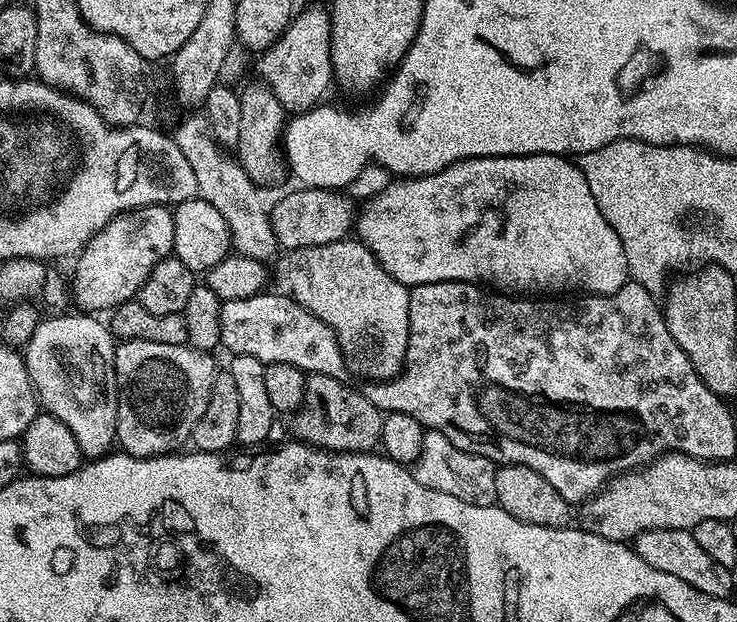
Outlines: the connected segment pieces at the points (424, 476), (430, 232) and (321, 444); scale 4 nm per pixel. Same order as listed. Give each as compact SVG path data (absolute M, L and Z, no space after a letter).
M428 430L422 438L422 450L414 465L414 475L418 483L430 490L438 490L438 494L451 494L461 502L470 502L470 506L490 506L496 504L494 478L497 467L490 458L482 458L482 454L458 450L446 434Z
M534 154L533 156L479 156L478 158L470 158L469 160L459 160L450 166L446 166L441 172L435 172L429 176L409 176L407 178L393 179L377 196L372 197L371 200L367 201L359 209L354 225L354 232L360 243L365 244L371 250L374 258L378 258L378 262L386 270L386 274L398 278L398 282L409 286L433 284L434 282L450 282L453 280L454 282L487 286L489 289L499 290L504 294L591 294L594 296L605 296L606 294L614 294L614 290L622 290L622 286L629 283L630 280L628 263L626 262L626 250L622 250L622 238L618 238L618 234L614 234L614 226L610 226L610 222L606 222L606 218L602 218L602 210L598 210L598 206L594 202L594 194L590 194L590 182L586 182L579 163L573 162L571 159L563 156L551 156L550 154Z
M311 373L304 382L304 403L296 409L292 428L295 439L313 447L324 448L327 452L370 452L380 444L384 416L364 396L363 391L347 388L342 380L335 380L326 374Z

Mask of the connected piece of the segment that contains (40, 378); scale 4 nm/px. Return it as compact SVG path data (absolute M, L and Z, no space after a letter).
M56 314L53 320L48 318L41 319L40 324L34 330L34 334L29 338L28 343L23 345L22 355L24 358L24 365L28 371L28 377L32 383L32 388L36 391L38 397L38 404L45 413L52 415L58 421L65 423L67 429L71 434L74 434L74 439L78 442L83 455L88 458L99 458L107 456L113 451L116 444L116 423L118 422L118 394L116 393L116 367L114 366L114 358L116 357L117 341L114 339L112 333L109 331L109 325L102 322L99 324L99 319L84 318L88 320L67 320L66 317L60 316L64 314Z

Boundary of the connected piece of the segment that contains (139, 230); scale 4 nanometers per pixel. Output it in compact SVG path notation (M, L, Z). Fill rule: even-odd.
M151 204L119 213L101 232L96 232L75 257L76 277L70 280L71 299L88 314L100 314L96 312L104 312L107 308L115 310L120 304L135 301L146 278L150 278L150 270L173 255L173 246L171 207Z

